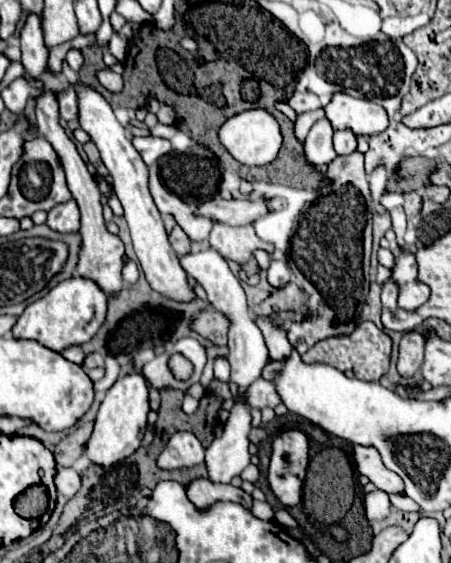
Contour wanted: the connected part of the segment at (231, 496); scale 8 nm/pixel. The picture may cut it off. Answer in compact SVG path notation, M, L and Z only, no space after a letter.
M197 478L197 480L191 480L185 490L189 500L199 508L207 508L219 500L237 502L237 504L243 504L245 508L251 508L251 496L231 484L215 484L207 478Z

